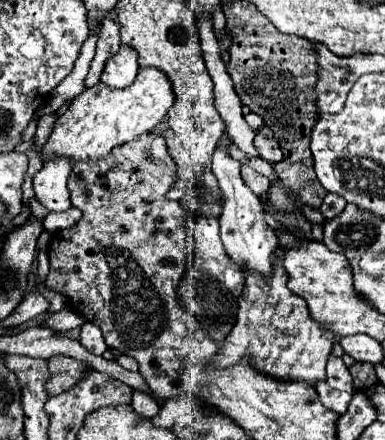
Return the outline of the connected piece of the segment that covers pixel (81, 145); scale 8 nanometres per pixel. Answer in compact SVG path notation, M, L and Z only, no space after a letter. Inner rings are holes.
M138 69L134 83L124 89L112 89L104 83L88 87L78 97L74 97L66 113L56 119L54 131L42 149L42 159L46 161L50 155L60 153L72 161L82 159L96 163L100 157L110 153L112 147L152 131L164 119L174 99L176 97L170 79L156 69Z

